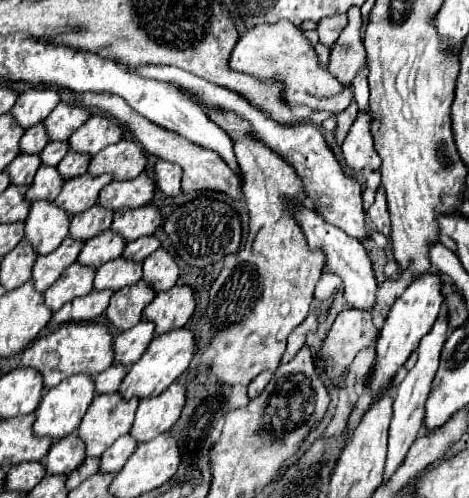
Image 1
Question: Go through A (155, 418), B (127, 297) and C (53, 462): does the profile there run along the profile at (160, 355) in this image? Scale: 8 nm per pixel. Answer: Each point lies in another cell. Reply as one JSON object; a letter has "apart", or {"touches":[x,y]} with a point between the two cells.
{"A":{"touches":[159,393]},"B":"apart","C":"apart"}

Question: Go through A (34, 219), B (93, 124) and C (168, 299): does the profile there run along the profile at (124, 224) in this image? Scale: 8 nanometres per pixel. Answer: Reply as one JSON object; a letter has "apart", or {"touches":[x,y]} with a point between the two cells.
{"A":"apart","B":"apart","C":"apart"}

